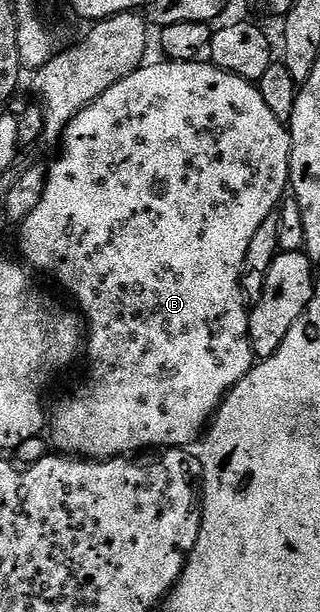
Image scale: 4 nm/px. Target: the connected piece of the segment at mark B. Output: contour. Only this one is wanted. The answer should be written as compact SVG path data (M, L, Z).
M177 60L162 63L148 63L109 86L101 98L85 106L85 110L78 112L68 122L61 137L63 153L55 165L50 165L41 202L33 206L33 214L29 214L29 218L25 218L18 229L19 248L24 256L22 259L36 273L39 271L52 276L75 299L74 307L85 321L87 381L68 400L61 401L55 412L53 408L49 416L49 436L51 432L59 447L56 449L75 458L110 460L139 454L144 450L191 446L195 439L196 443L204 435L215 411L223 405L223 400L231 393L233 386L237 386L237 382L249 374L257 360L251 342L247 339L249 301L243 294L239 279L245 262L245 250L249 250L253 234L257 234L265 218L276 215L288 191L291 179L291 134L288 125L282 124L277 114L269 110L265 98L261 98L258 87L252 81L237 78L210 62Z

